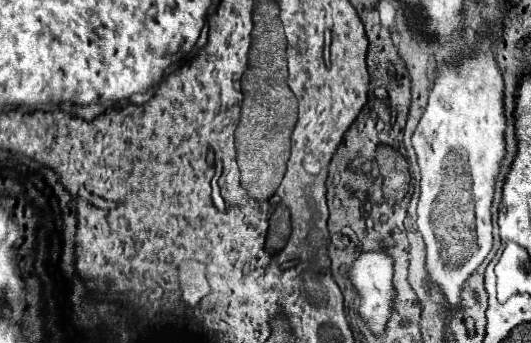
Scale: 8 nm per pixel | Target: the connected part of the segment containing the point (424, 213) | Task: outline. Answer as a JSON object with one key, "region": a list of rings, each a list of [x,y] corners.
{"region":[[[482,42],[474,48],[472,58],[464,58],[458,66],[442,68],[426,112],[412,136],[414,152],[420,164],[420,200],[418,200],[418,230],[426,244],[426,272],[432,284],[438,284],[452,308],[462,304],[462,286],[482,260],[492,250],[492,218],[490,204],[494,196],[494,182],[500,172],[504,156],[504,116],[502,116],[502,76],[494,60],[494,44]]]}

